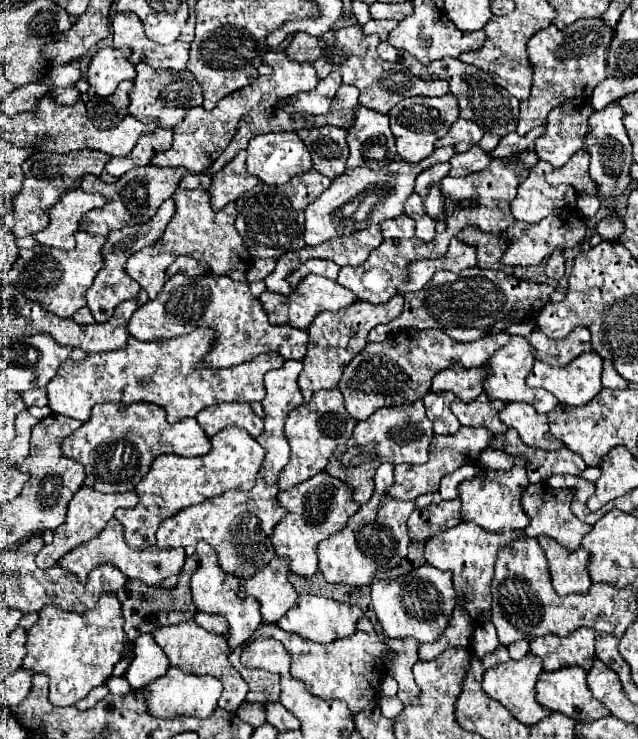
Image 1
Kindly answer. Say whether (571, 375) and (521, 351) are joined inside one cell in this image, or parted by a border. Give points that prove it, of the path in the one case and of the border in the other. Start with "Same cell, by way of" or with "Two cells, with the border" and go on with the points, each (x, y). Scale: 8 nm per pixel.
Two cells, with the border (536, 361), (533, 370), (528, 374), (527, 385), (530, 385), (532, 388), (547, 390), (559, 400), (559, 404)

